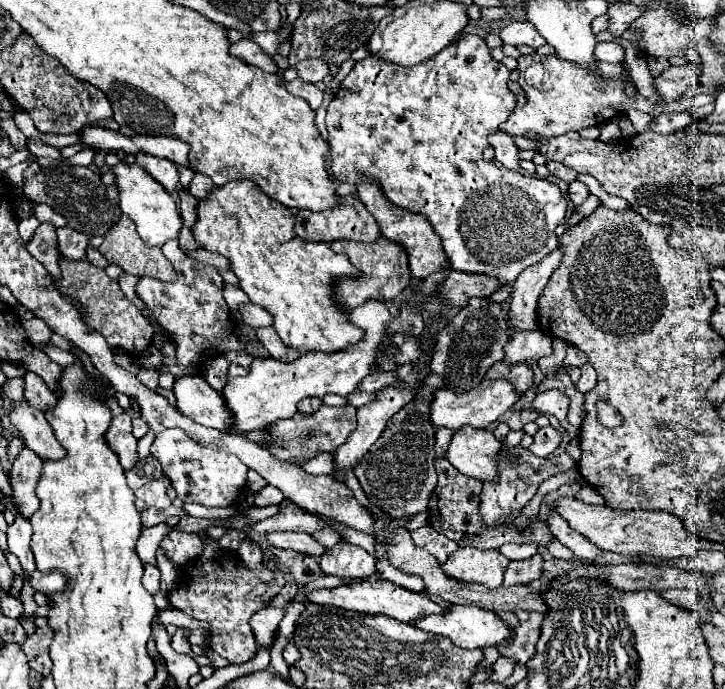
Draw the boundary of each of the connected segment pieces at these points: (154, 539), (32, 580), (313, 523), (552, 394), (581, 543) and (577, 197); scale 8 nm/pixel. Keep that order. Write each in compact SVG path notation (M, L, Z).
M160 523L156 527L150 529L142 529L140 531L140 539L138 539L138 557L144 563L156 565L156 549L158 549L158 541L162 541L162 537L166 537L170 531L170 527L166 523Z
M22 571L22 581L26 581L34 591L38 593L52 593L52 591L62 591L66 587L66 577L60 571L50 571L50 573L26 573Z
M290 503L288 509L284 509L282 513L278 513L276 517L258 521L254 525L256 533L274 533L274 531L284 531L284 529L294 529L294 531L306 531L306 533L314 533L316 529L322 529L324 523L310 513L300 511L300 507L294 507Z
M546 391L546 393L538 393L536 399L532 401L532 407L538 413L544 415L554 415L560 423L560 431L564 431L570 439L576 439L578 429L574 425L568 423L566 415L568 415L568 397L560 391Z
M550 509L548 511L548 519L546 519L546 525L550 529L550 533L562 543L566 545L568 549L572 549L574 555L578 557L584 557L584 559L594 559L602 553L602 549L598 549L596 545L592 545L584 535L580 535L578 531L574 531L558 513L556 509Z
M572 181L572 183L568 185L568 199L570 199L574 205L582 205L588 195L590 195L590 193L588 193L588 187L586 187L584 183Z

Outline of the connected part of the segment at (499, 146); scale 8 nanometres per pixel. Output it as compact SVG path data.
M496 129L496 133L492 133L492 137L488 139L490 145L494 147L494 153L496 153L496 159L508 167L510 171L522 171L520 165L518 165L518 147L514 145L512 137L508 137L508 133Z

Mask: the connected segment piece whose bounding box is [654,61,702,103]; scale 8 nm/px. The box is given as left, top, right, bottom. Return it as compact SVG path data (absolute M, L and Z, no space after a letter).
M686 63L682 67L670 67L656 77L656 89L664 97L664 103L676 101L684 91L698 83L702 75L702 63Z

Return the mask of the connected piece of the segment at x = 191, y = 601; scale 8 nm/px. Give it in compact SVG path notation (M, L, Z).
M222 551L222 557L216 557L206 563L188 563L180 567L180 579L176 589L168 593L168 601L174 609L186 613L192 619L212 625L208 647L230 663L246 663L256 655L256 639L248 625L250 617L264 609L266 603L278 595L276 585L266 585L242 563L236 553Z

